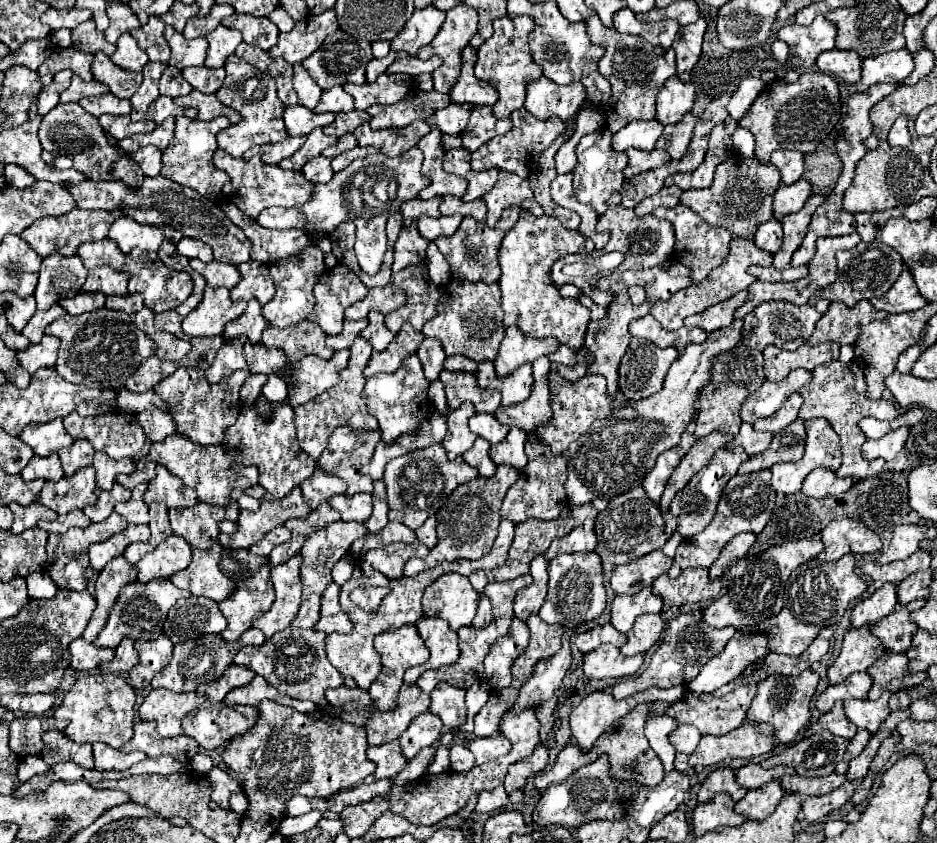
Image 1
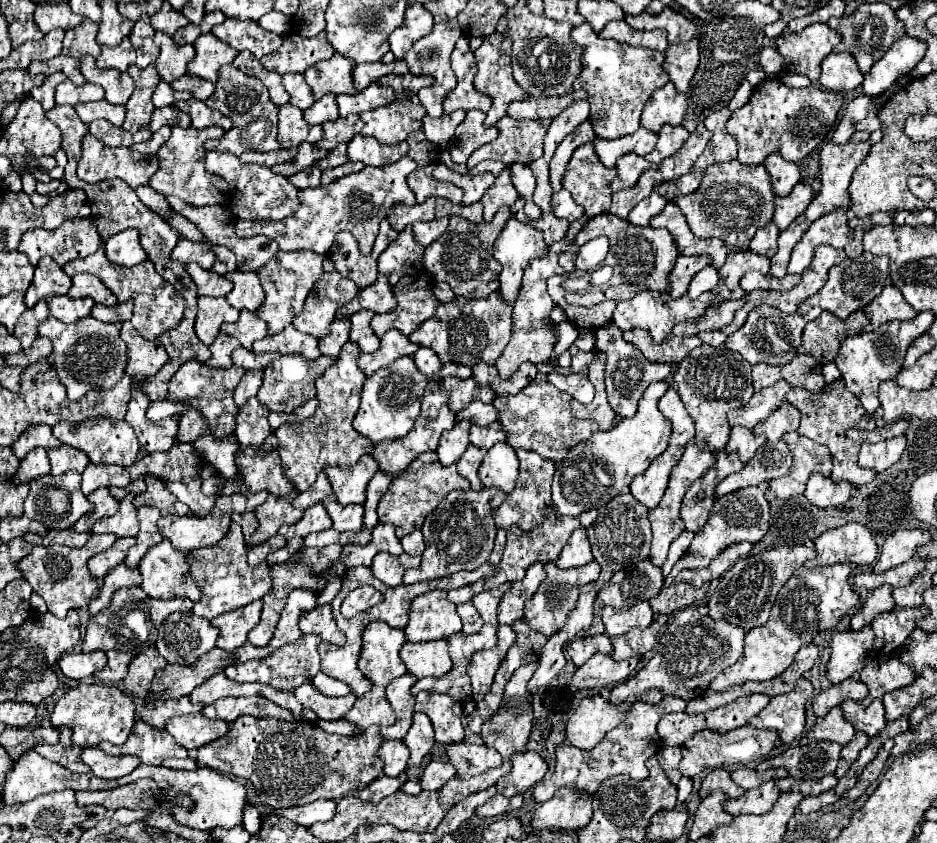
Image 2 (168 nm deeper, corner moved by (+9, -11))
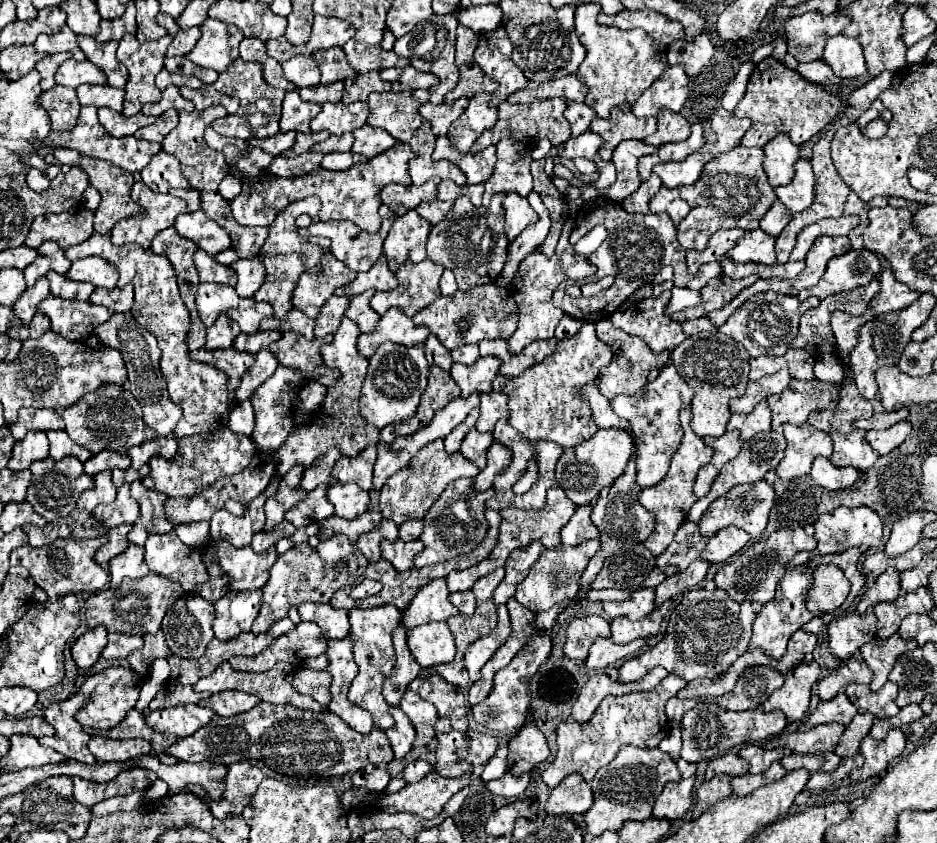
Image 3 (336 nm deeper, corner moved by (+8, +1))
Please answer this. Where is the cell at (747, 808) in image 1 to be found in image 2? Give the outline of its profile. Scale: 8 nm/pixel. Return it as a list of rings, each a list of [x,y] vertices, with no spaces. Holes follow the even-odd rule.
[[[766,782],[756,790],[746,790],[744,796],[740,796],[740,800],[726,800],[724,802],[724,810],[732,816],[742,816],[742,814],[764,814],[768,812],[776,800],[778,800],[780,792],[776,788],[774,782]]]

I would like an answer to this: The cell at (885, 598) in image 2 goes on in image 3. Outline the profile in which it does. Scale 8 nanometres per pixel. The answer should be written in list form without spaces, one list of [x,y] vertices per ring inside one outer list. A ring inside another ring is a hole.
[[[887,568],[877,580],[875,584],[863,594],[857,610],[865,612],[869,608],[873,608],[879,602],[893,602],[901,592],[899,586],[899,570],[897,568]]]

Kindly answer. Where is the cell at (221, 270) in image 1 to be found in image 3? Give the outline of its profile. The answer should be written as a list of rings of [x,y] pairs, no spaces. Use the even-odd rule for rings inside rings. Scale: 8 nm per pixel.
[[[197,250],[195,252],[195,266],[197,266],[197,272],[199,272],[199,278],[201,278],[201,284],[205,284],[205,282],[215,282],[215,284],[224,284],[224,285],[235,285],[237,282],[237,275],[236,280],[231,280],[231,276],[234,275],[234,271],[229,268],[229,266],[223,266],[223,264],[219,264],[215,258],[211,258],[209,254],[205,254],[205,252],[201,252],[201,250]]]

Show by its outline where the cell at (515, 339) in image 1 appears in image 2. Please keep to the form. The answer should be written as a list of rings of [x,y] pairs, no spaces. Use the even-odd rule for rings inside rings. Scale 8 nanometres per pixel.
[[[560,240],[560,242],[552,244],[552,252],[548,256],[544,256],[540,260],[532,260],[532,264],[524,270],[522,288],[520,288],[520,294],[512,308],[512,338],[510,338],[506,350],[502,352],[502,356],[494,364],[502,380],[510,378],[522,362],[540,364],[540,362],[548,362],[552,356],[552,348],[554,348],[552,332],[554,330],[552,330],[552,326],[546,324],[546,320],[550,320],[550,310],[554,308],[554,302],[552,302],[550,294],[546,292],[546,280],[554,274],[566,274],[566,270],[558,264],[558,254],[562,254],[564,250],[566,250],[566,240]]]

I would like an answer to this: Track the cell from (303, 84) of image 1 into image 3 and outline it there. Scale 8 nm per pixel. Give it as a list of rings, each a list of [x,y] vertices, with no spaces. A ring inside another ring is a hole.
[[[293,56],[283,64],[285,78],[289,78],[297,88],[311,88],[319,84],[319,68],[313,56]]]

